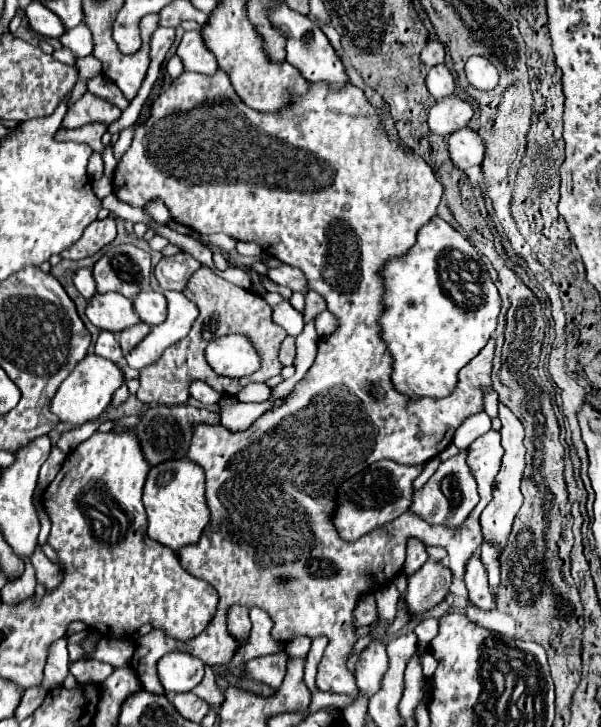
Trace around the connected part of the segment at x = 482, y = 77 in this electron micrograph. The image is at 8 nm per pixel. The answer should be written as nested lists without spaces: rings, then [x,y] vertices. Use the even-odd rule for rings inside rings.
[[[472,56],[466,62],[468,82],[478,90],[492,90],[498,84],[498,70],[492,66],[488,58]]]

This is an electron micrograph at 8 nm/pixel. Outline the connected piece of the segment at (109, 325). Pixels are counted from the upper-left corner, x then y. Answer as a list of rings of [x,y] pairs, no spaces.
[[[118,292],[96,294],[88,302],[86,316],[100,330],[108,330],[108,332],[114,332],[114,334],[140,322],[138,314],[134,314],[132,300],[124,298]]]

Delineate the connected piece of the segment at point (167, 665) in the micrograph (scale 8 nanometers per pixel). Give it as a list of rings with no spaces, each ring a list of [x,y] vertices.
[[[168,652],[158,662],[158,676],[166,694],[190,692],[204,678],[204,662],[186,652]]]

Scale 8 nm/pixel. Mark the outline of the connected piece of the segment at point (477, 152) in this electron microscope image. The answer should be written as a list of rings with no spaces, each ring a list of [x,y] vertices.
[[[470,128],[452,132],[448,138],[448,150],[450,150],[452,162],[460,170],[482,164],[482,158],[484,158],[484,142],[482,142],[480,134]]]

